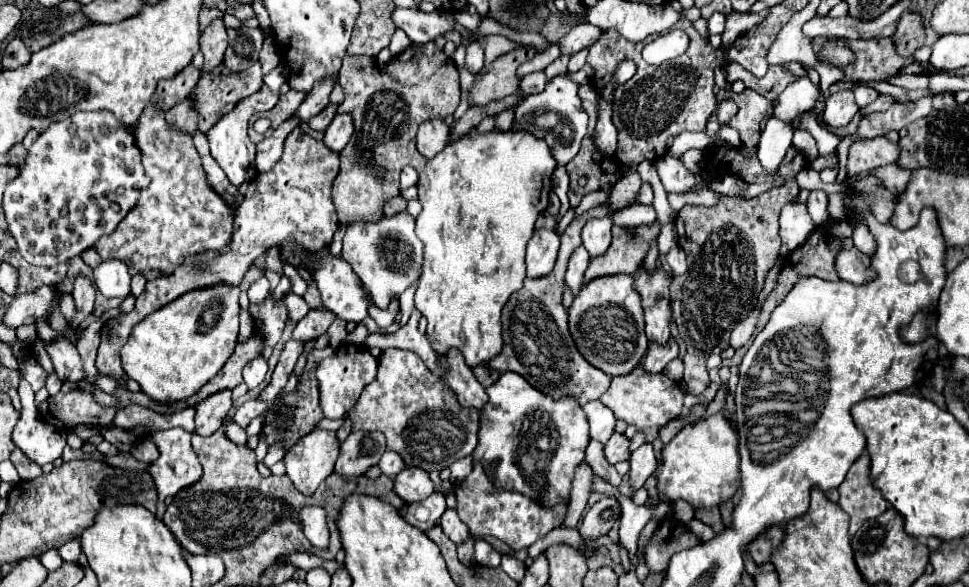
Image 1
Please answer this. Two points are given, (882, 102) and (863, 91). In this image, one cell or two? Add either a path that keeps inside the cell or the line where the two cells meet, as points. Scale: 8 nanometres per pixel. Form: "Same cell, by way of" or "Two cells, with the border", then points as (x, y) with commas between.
Two cells, with the border (860, 109), (871, 104), (881, 94)

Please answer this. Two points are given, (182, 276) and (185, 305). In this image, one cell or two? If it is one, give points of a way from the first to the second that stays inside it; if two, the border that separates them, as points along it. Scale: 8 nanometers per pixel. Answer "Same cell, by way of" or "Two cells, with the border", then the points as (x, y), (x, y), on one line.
Two cells, with the border (147, 316), (153, 314), (157, 309), (176, 301), (181, 295), (186, 295), (197, 289), (208, 289), (215, 287), (215, 285), (223, 284)

